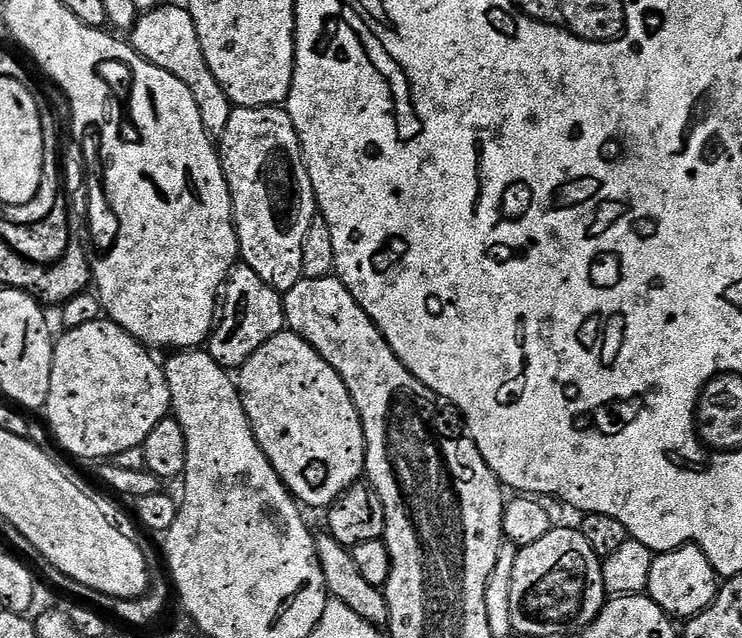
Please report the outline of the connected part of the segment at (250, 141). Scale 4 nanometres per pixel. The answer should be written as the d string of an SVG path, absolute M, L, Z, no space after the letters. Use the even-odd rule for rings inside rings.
M280 106L233 107L225 132L218 137L218 151L232 199L232 222L240 243L239 259L275 292L283 294L290 291L303 277L302 244L312 219L318 214L314 186L310 186L310 174L304 165L304 151L300 149L294 122Z

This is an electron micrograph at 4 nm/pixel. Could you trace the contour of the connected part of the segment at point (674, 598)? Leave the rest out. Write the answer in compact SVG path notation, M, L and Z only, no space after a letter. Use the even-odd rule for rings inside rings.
M684 544L669 552L653 555L646 594L673 618L691 618L706 611L718 591L718 577L714 566L697 544Z

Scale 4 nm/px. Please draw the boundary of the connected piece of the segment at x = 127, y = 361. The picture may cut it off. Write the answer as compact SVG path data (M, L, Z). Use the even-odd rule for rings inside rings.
M101 318L94 322L86 322L86 326L78 326L77 328L67 329L63 333L65 336L55 341L52 350L52 369L50 370L50 394L46 405L46 413L48 412L48 424L52 427L52 432L56 435L56 440L69 452L72 456L77 456L80 460L96 460L95 462L104 462L109 458L114 458L118 454L122 454L122 450L134 450L143 445L145 438L150 434L150 430L154 430L154 426L158 426L158 422L162 422L169 415L172 407L172 399L170 398L170 386L164 377L164 370L161 361L155 360L153 353L149 351L140 341L135 340L133 336L126 330L122 330L122 326L118 326L114 321Z

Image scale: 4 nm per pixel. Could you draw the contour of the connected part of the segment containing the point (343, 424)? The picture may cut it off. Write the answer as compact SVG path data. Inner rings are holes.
M285 330L278 333L274 338L267 340L266 343L238 369L238 387L240 397L244 399L244 409L248 415L248 421L252 423L256 441L262 446L266 458L274 466L274 470L284 479L284 485L286 485L288 491L296 497L301 505L307 506L307 504L309 504L312 508L321 508L321 510L327 509L350 485L357 483L357 481L365 475L364 449L366 445L364 442L364 427L360 421L358 410L352 401L352 396L348 392L348 387L344 385L342 377L318 355L301 336L297 336L296 333L291 330Z

